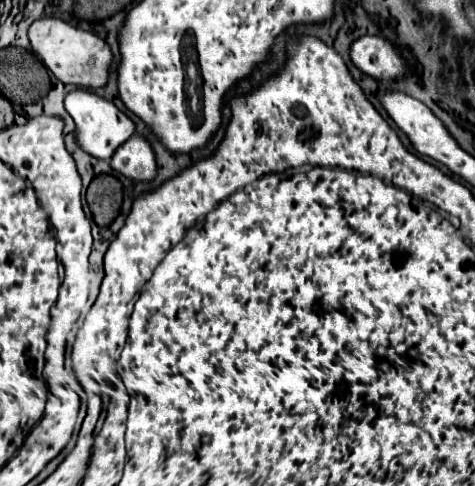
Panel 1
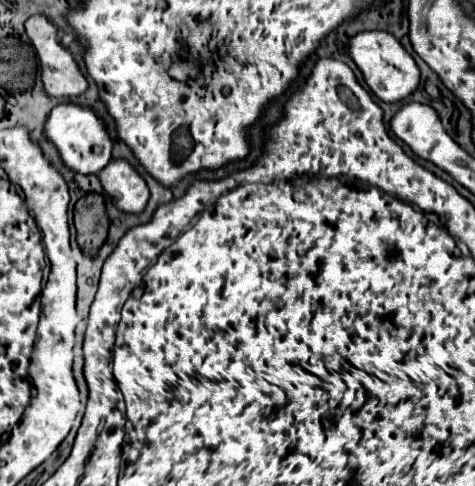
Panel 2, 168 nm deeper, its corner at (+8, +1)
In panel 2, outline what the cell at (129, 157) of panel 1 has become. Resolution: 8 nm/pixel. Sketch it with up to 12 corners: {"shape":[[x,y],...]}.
{"shape":[[112,160],[100,182],[120,212],[140,214],[150,196],[126,160]]}

